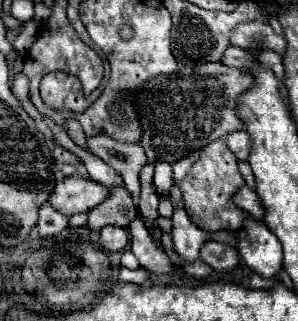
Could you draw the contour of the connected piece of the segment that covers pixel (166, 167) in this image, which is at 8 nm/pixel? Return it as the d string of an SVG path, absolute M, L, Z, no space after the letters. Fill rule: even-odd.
M157 161L155 163L155 175L153 175L153 183L159 191L167 193L173 185L173 177L171 177L171 165L165 161Z

